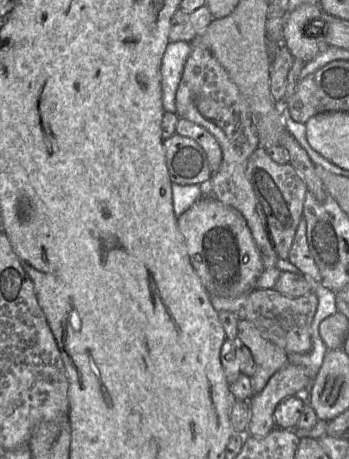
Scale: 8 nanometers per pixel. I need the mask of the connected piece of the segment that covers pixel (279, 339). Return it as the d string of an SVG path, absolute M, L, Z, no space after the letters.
M253 289L248 293L244 306L238 311L240 319L252 322L261 335L287 354L305 354L312 349L311 325L318 306L314 291L309 294L289 298L273 289Z

